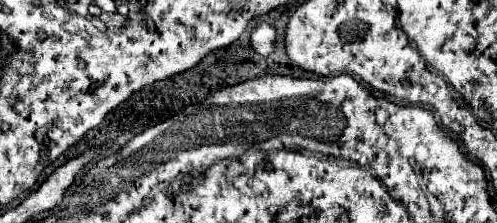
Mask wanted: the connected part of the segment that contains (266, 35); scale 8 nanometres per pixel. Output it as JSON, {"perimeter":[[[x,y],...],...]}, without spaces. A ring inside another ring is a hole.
{"perimeter":[[[259,23],[251,35],[251,49],[263,57],[273,53],[275,49],[275,29],[267,23]]]}

